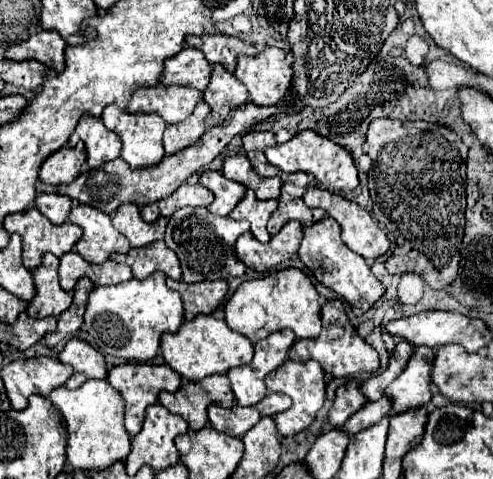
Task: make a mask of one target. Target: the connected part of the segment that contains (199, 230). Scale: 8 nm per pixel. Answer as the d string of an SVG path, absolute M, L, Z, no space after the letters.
M185 207L185 209L175 211L169 217L169 225L165 231L165 243L179 257L185 283L197 283L205 279L229 281L229 279L241 277L247 269L245 263L241 263L235 253L235 241L245 231L249 231L249 223L245 221L235 221L231 217L219 217L203 207L197 207L197 209Z

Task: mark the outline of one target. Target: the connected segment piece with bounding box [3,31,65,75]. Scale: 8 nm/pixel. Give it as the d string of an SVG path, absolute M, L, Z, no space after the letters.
M41 31L19 45L11 45L3 51L3 57L9 61L35 59L43 63L51 75L57 75L65 67L65 41L57 31Z

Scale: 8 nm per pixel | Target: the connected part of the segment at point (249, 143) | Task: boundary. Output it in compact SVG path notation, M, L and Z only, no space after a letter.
M249 131L243 135L243 149L253 165L253 169L261 175L261 177L273 177L277 175L277 167L269 165L269 161L263 155L265 147L273 147L275 143L275 135L271 131Z

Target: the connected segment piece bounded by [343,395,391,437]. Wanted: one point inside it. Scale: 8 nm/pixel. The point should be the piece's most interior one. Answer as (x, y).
(372, 413)

